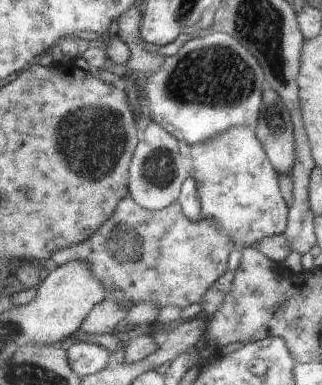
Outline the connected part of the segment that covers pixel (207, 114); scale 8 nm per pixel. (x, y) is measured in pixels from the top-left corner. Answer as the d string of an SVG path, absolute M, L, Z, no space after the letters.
M227 33L189 39L176 54L166 57L157 75L147 80L147 118L161 123L161 127L191 146L208 142L233 127L255 127L259 109L263 109L264 70L256 56Z

